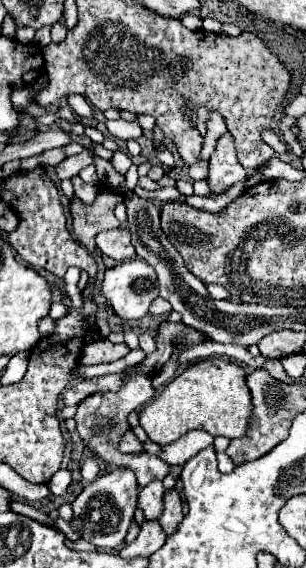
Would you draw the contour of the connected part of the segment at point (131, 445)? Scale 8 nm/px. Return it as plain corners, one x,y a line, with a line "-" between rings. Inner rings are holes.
127,431
125,433
125,437
121,439
121,443
119,443
119,449
123,451
123,453
143,453
145,449
143,449
143,443
137,439
137,435
133,433
133,431

